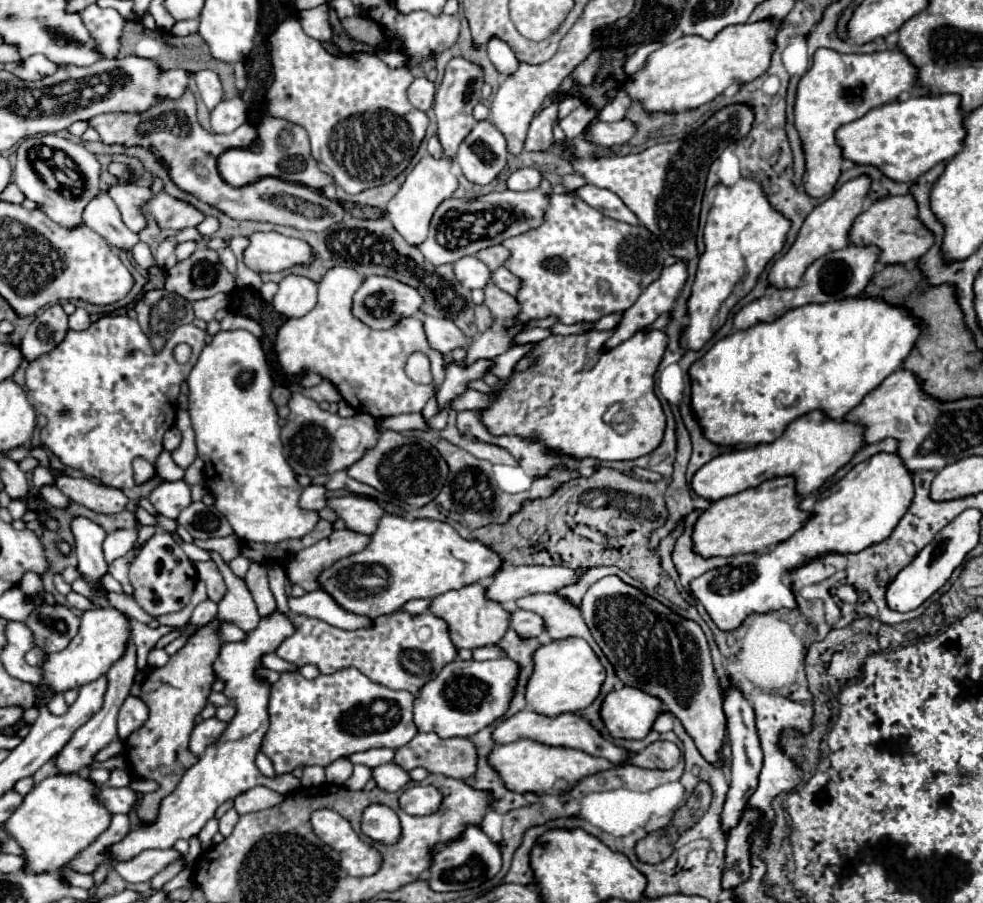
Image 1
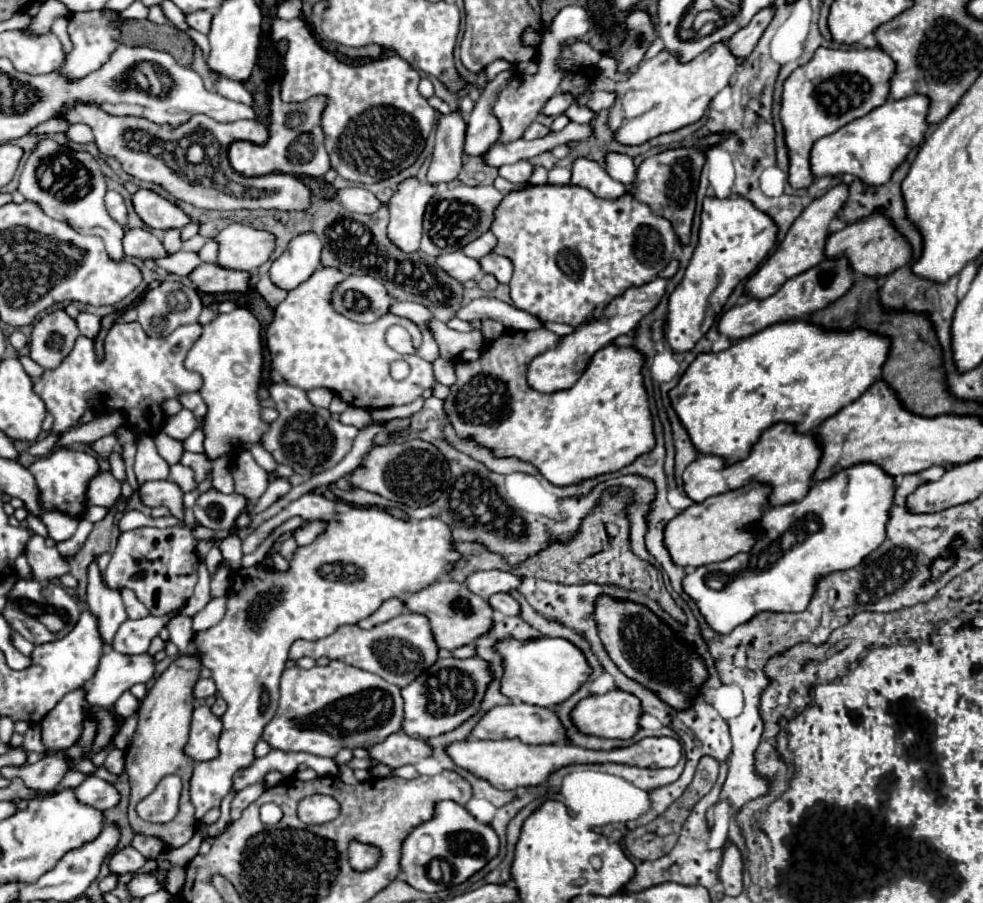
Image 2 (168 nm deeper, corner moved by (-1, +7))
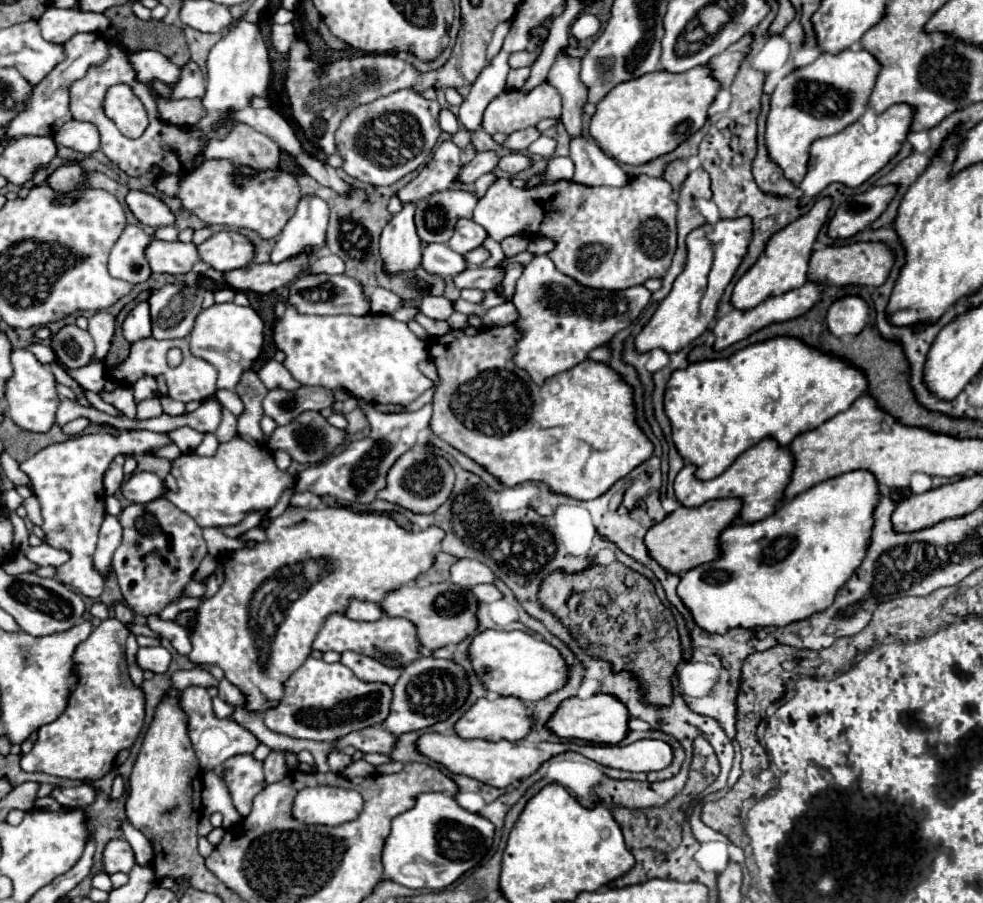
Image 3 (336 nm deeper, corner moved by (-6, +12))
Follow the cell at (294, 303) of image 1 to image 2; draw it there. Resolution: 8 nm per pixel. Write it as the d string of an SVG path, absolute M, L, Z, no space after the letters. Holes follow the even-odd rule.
M299 234L287 248L287 252L273 262L269 276L281 290L293 290L303 284L319 268L321 242L315 234Z

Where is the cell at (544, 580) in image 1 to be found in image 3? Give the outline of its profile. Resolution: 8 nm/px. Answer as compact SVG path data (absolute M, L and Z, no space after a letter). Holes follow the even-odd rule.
M456 559L450 567L450 581L462 587L472 587L480 583L492 583L494 573L488 565L476 559Z

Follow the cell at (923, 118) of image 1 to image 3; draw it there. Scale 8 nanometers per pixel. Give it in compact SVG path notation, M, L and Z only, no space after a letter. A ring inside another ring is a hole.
M892 105L882 115L876 117L876 131L868 133L860 123L848 125L844 131L816 139L810 147L810 161L804 179L798 189L802 191L798 207L810 203L824 187L830 183L842 183L844 187L860 187L866 179L878 173L898 151L908 135L908 125L912 119L912 109L908 105Z

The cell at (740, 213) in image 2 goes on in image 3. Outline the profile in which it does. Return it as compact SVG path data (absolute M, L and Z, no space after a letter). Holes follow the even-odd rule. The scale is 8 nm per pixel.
M750 217L722 219L714 225L702 225L702 227L694 229L686 239L686 249L688 249L686 267L676 277L674 287L668 293L668 297L660 303L660 307L656 309L656 313L652 315L648 325L636 337L636 341L634 341L636 351L648 353L652 349L662 349L666 353L676 353L676 351L684 349L688 343L692 343L696 337L700 337L702 331L714 319L716 303L720 301L726 285L732 281L734 271L738 269L744 253L748 251L750 239L752 239Z

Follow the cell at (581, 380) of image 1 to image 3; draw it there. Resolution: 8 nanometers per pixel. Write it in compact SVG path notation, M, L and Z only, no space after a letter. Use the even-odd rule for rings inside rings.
M514 325L484 327L472 337L464 335L462 329L450 329L440 337L428 339L428 355L438 371L438 385L432 397L430 431L482 465L506 487L540 481L546 483L552 493L578 501L602 497L616 481L624 479L632 469L644 463L654 449L634 421L630 385L622 383L618 373L614 373L608 365L586 359L536 387L528 373L522 373L512 361L512 345L516 345L518 339L520 333Z

